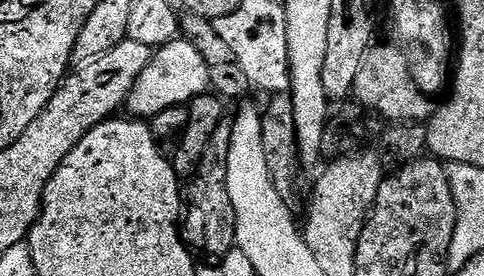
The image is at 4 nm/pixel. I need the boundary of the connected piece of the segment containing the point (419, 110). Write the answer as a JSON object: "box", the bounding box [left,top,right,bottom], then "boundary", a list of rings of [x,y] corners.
{"box":[351,44,435,125],"boundary":[[[389,44],[383,45],[382,48],[377,47],[369,47],[365,51],[365,57],[359,62],[351,93],[352,99],[357,99],[363,107],[378,112],[383,119],[389,120],[385,122],[392,122],[394,125],[428,122],[435,111],[434,101],[419,90],[409,68],[408,55],[400,47],[392,48]]]}

